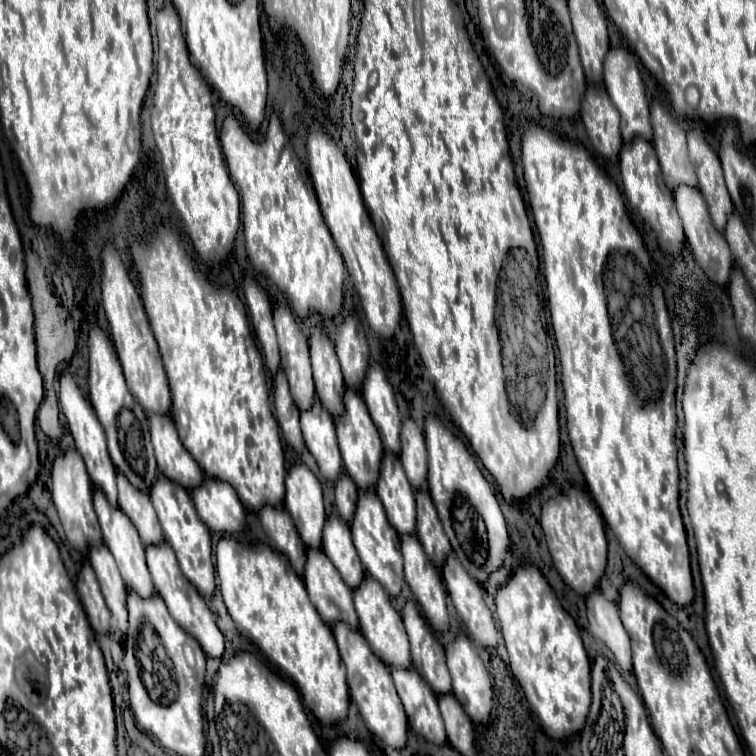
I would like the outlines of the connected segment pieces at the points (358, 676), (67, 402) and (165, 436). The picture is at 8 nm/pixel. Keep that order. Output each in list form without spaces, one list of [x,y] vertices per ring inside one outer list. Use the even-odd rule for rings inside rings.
[[[338,622],[334,624],[334,638],[342,656],[342,662],[348,670],[348,688],[350,688],[350,698],[356,702],[358,712],[366,724],[366,728],[380,738],[384,744],[402,750],[406,744],[406,732],[408,732],[408,722],[406,714],[402,708],[402,702],[398,698],[398,692],[394,688],[390,668],[374,656],[374,652],[368,648],[368,642],[358,630],[350,630],[346,624]]]
[[[62,376],[60,378],[60,404],[62,404],[62,412],[66,416],[66,422],[68,422],[68,430],[74,438],[74,446],[76,450],[80,452],[84,464],[86,464],[86,470],[88,470],[88,476],[92,480],[92,484],[96,488],[100,488],[108,502],[112,506],[118,506],[118,498],[116,498],[116,468],[108,456],[108,450],[106,450],[106,436],[104,436],[104,430],[100,426],[100,422],[96,420],[96,414],[92,412],[92,406],[90,402],[82,396],[82,392],[78,390],[76,382],[72,376]]]
[[[150,414],[148,422],[160,474],[186,490],[200,486],[204,480],[204,472],[196,464],[196,460],[188,456],[188,450],[180,444],[174,420],[170,416]]]

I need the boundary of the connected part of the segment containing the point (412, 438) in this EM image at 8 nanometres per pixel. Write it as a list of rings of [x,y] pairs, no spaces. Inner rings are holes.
[[[406,418],[402,424],[402,452],[400,462],[404,466],[406,478],[414,490],[420,490],[426,484],[426,444],[422,430],[412,418]]]

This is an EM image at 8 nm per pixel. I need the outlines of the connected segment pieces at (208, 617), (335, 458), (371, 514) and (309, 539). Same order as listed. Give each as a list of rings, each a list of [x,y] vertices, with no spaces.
[[[166,542],[158,544],[158,546],[148,546],[146,548],[146,562],[148,562],[148,570],[152,574],[152,582],[156,592],[160,594],[160,598],[164,600],[164,604],[168,606],[170,616],[190,634],[198,640],[198,644],[202,646],[206,656],[222,656],[224,654],[224,636],[218,630],[212,612],[208,610],[206,602],[200,598],[200,594],[196,592],[196,588],[192,588],[192,584],[188,584],[186,576],[180,572],[176,554],[172,552],[172,548],[168,548]]]
[[[314,402],[310,410],[300,414],[300,426],[304,432],[306,448],[314,456],[320,474],[324,480],[334,482],[342,474],[342,460],[336,444],[332,416],[322,408],[320,402]]]
[[[374,490],[360,492],[358,496],[358,508],[354,514],[354,520],[350,522],[350,532],[354,546],[358,550],[358,556],[362,560],[364,570],[382,584],[382,588],[394,598],[400,594],[400,588],[404,586],[404,572],[402,572],[402,554],[400,554],[400,540],[396,530],[390,526],[384,506],[380,504]]]
[[[298,464],[290,468],[284,484],[284,508],[292,516],[296,530],[300,532],[300,540],[304,540],[306,548],[320,548],[326,512],[316,474],[308,466]]]

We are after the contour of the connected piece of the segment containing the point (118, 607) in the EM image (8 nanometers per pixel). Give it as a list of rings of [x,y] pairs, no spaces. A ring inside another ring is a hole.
[[[100,546],[100,548],[88,550],[88,560],[96,572],[96,578],[100,580],[100,588],[104,592],[104,600],[108,604],[108,610],[112,612],[112,618],[116,620],[120,632],[126,634],[128,630],[128,612],[126,612],[128,590],[122,582],[114,556],[110,554],[106,546]]]

